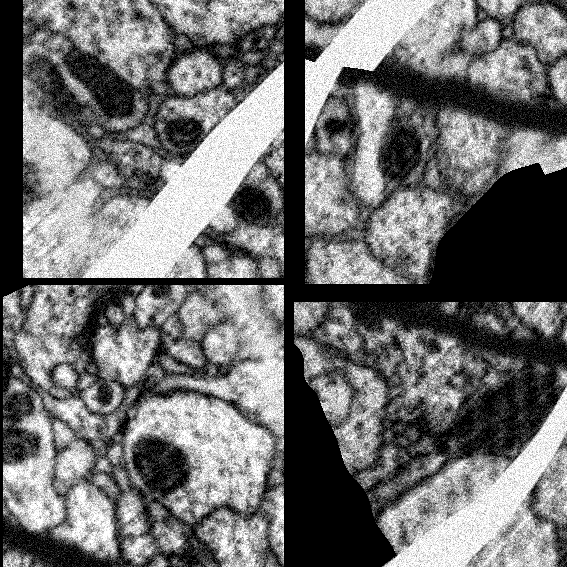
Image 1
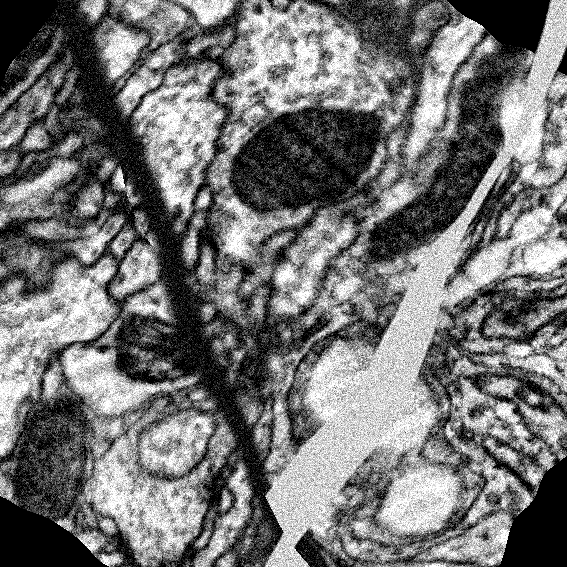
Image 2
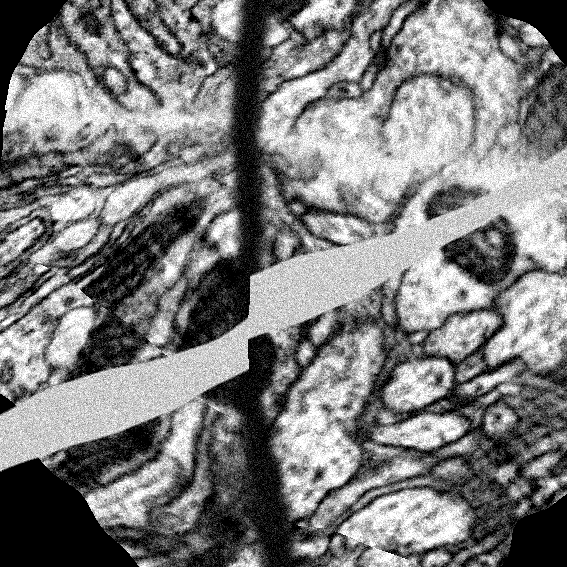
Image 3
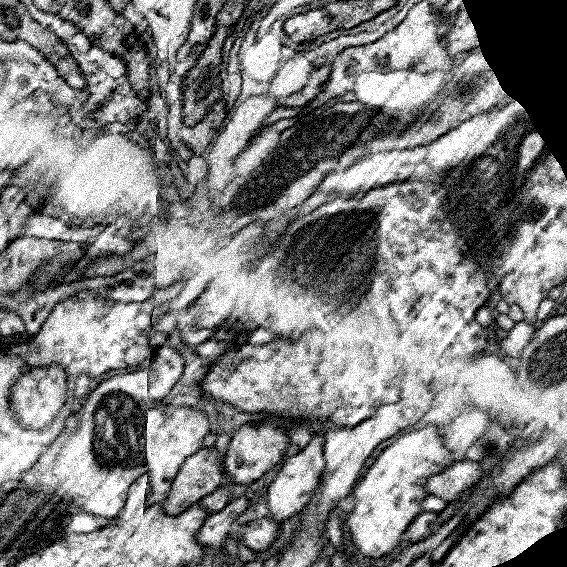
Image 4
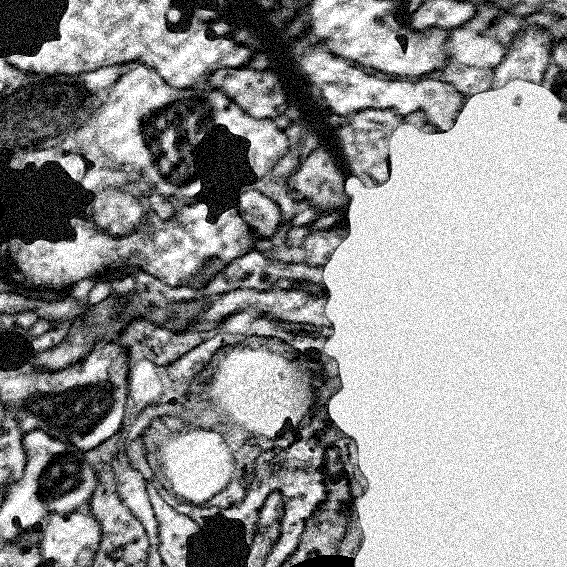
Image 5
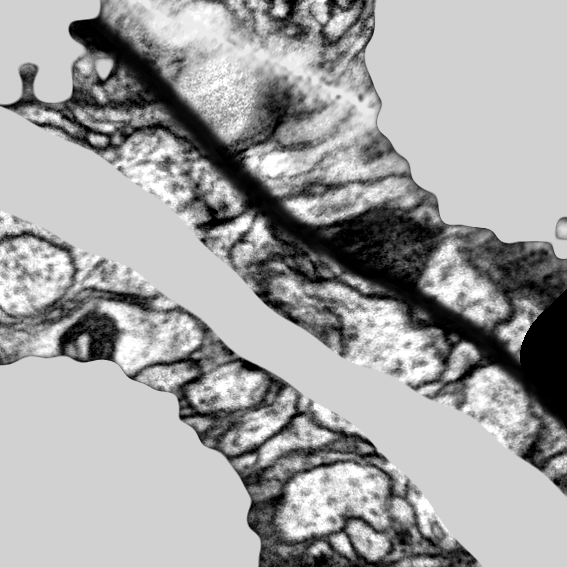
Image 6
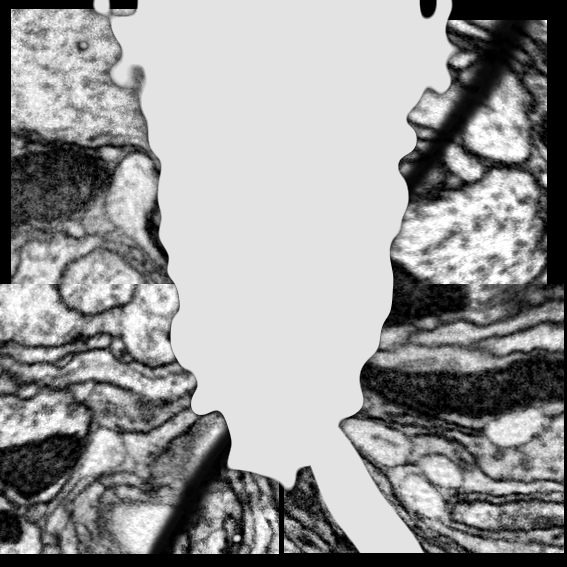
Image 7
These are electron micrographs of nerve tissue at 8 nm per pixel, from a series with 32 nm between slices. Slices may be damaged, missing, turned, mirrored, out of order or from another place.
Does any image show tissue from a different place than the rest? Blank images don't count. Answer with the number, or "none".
1

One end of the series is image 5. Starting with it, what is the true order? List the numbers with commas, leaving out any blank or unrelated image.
5, 4, 2, 3, 7, 6

